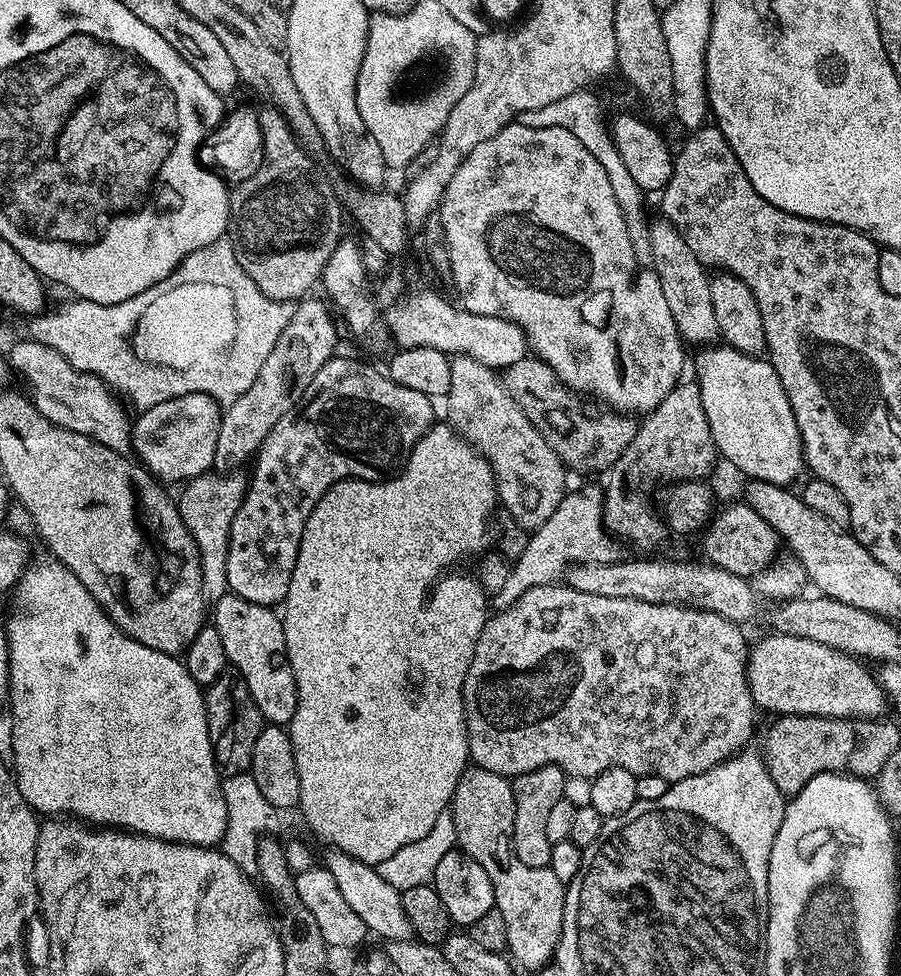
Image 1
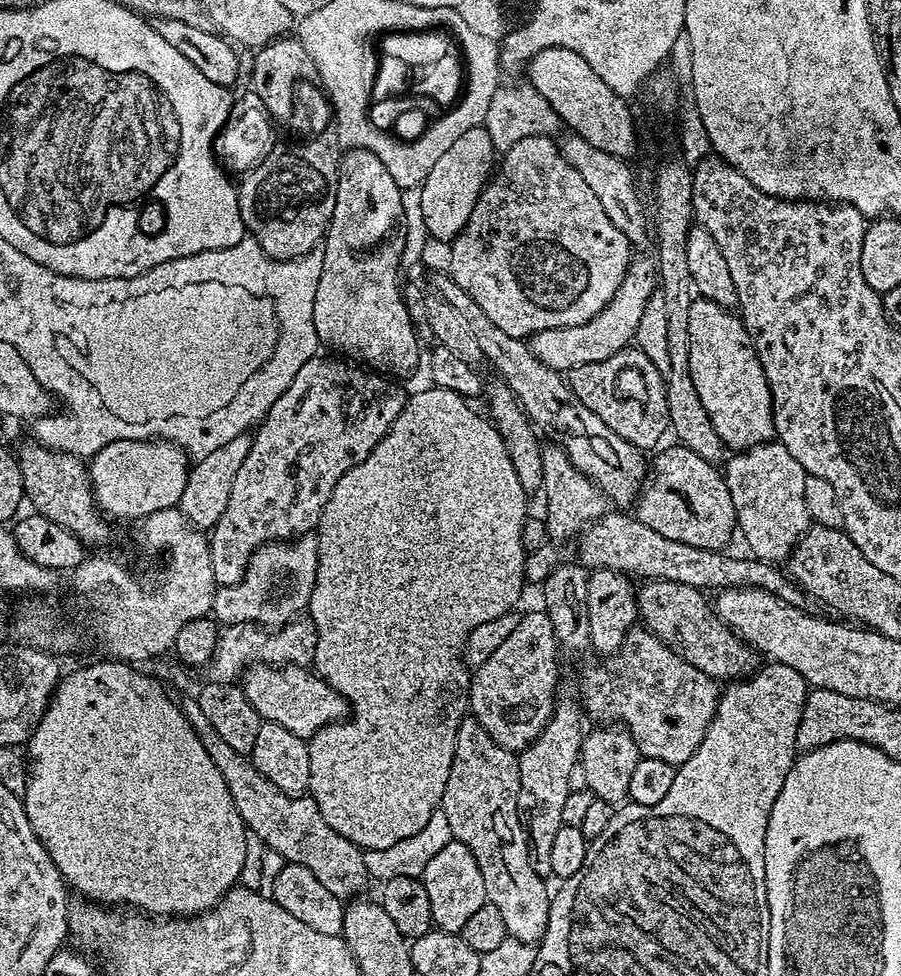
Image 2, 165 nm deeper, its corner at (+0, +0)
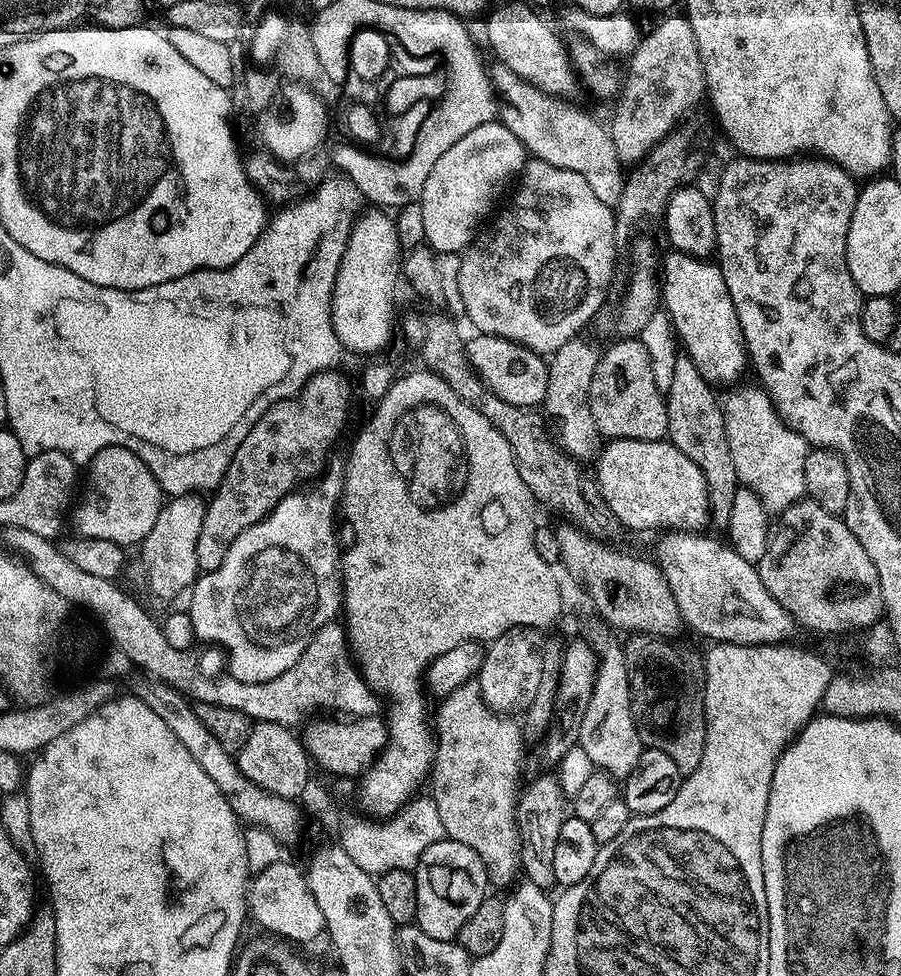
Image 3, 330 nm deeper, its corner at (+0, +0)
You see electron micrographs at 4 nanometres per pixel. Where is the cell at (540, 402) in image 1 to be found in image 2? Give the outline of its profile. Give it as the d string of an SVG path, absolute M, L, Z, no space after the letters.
M636 346L623 348L621 352L602 362L578 366L567 373L566 379L576 397L587 408L594 410L594 414L598 414L598 418L602 418L602 422L606 422L606 426L614 430L614 434L622 434L626 442L652 450L663 438L664 431L669 431L668 386L665 373L661 365L659 368L646 353L639 352Z

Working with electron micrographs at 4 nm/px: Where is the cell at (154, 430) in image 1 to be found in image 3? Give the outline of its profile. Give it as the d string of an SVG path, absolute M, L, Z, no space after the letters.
M110 446L93 458L86 472L88 489L84 497L82 492L70 516L70 524L76 527L75 535L80 538L106 538L106 542L121 546L140 545L146 534L150 534L166 503L160 483L154 474L150 474L146 462L122 446Z

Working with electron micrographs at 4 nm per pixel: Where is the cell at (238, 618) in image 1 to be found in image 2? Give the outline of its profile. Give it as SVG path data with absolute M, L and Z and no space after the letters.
M268 662L253 663L242 676L246 698L260 715L261 721L278 722L278 726L286 726L290 734L298 734L298 738L309 741L315 732L327 724L342 720L349 711L348 701L343 700L324 677L316 675L311 667L291 662L279 666L262 663Z

